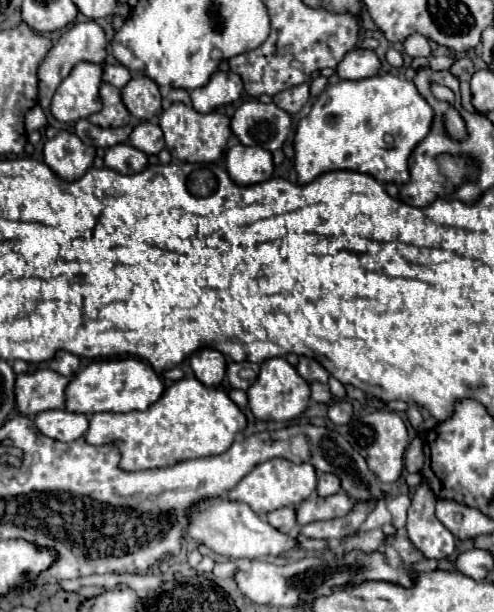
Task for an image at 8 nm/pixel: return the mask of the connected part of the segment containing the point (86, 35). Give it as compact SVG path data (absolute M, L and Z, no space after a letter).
M95 21L75 23L71 29L67 29L61 35L61 39L53 45L53 49L47 53L47 57L43 59L43 63L39 67L39 105L43 109L49 109L49 103L53 99L57 85L69 75L69 71L75 67L75 63L79 63L79 61L103 63L105 57L107 57L107 39L105 39L105 31L101 29L101 25L97 25Z

